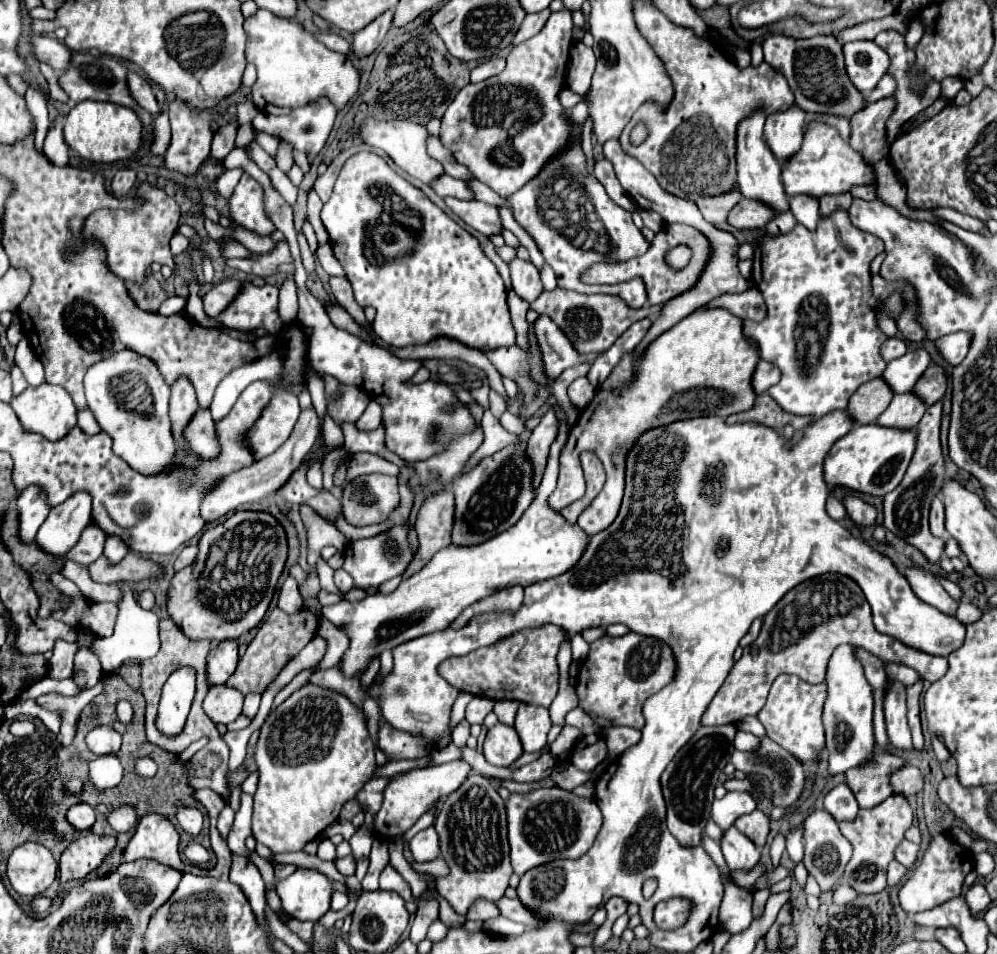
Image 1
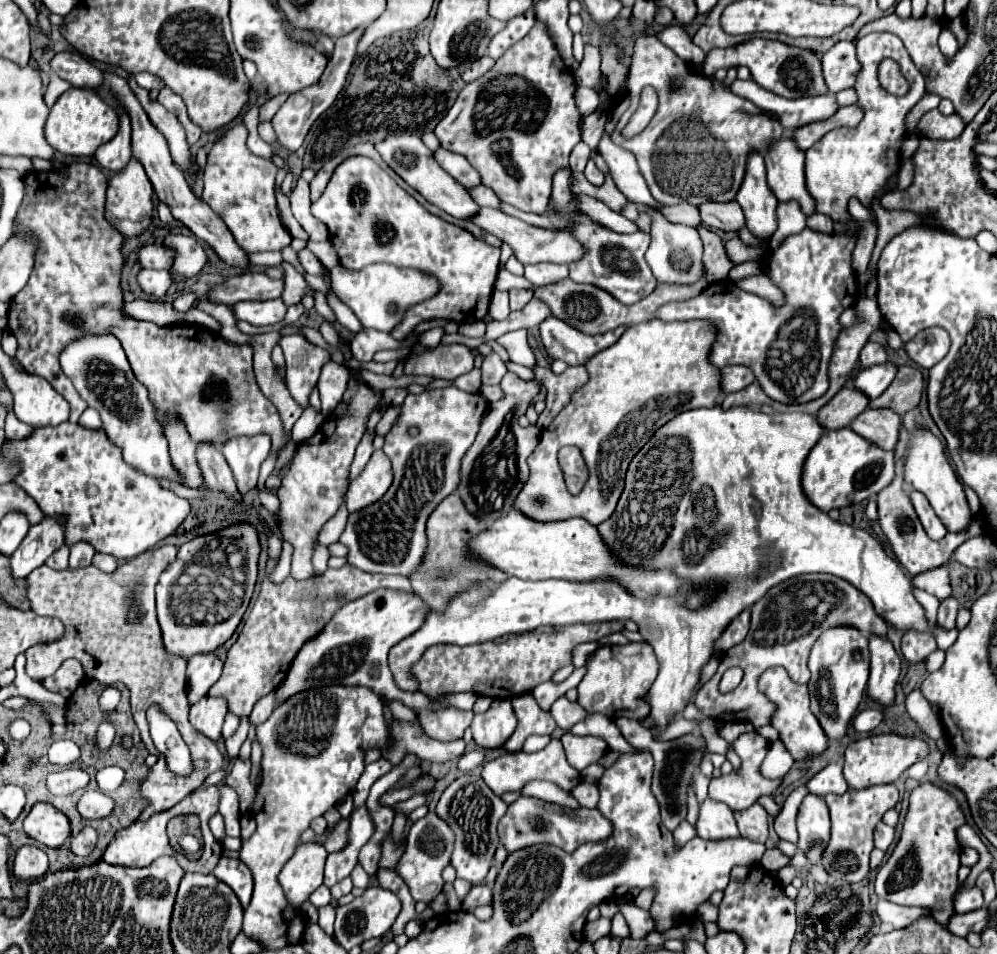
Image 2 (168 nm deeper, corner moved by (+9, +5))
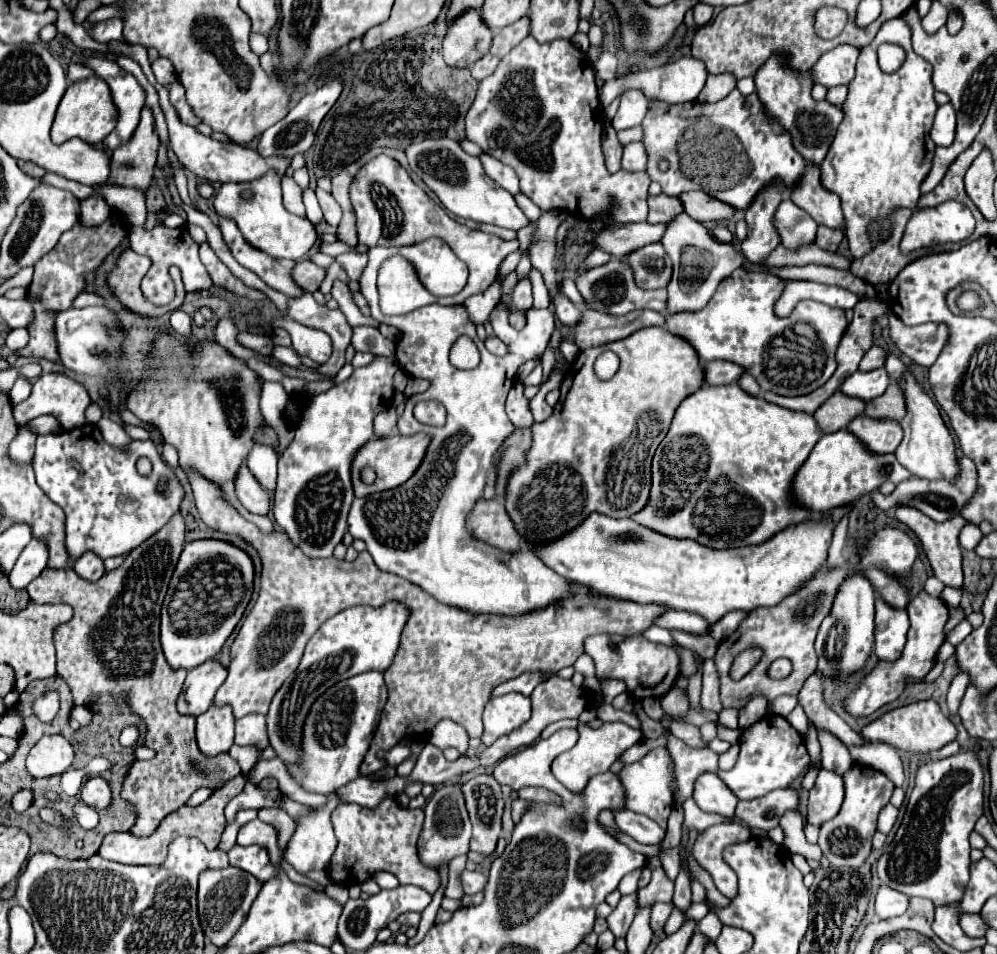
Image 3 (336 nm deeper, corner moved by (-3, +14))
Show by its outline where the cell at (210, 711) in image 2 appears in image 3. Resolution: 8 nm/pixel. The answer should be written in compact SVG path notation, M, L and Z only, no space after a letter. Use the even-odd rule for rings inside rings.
M212 705L202 717L196 717L196 743L206 757L228 753L234 743L234 715L230 709Z

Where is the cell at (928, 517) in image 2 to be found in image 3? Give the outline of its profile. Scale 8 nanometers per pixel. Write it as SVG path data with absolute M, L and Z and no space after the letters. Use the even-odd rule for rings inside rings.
M960 457L958 459L958 475L954 479L936 479L936 481L928 481L928 479L920 479L920 477L912 477L908 481L902 481L896 485L896 489L890 493L890 495L882 495L878 489L874 489L870 493L872 501L876 507L880 507L882 511L888 511L892 507L898 507L898 505L906 505L906 507L914 507L918 511L922 511L924 515L928 515L930 519L934 521L946 521L954 515L960 515L960 509L962 505L974 495L974 489L976 489L976 469L974 469L974 463L968 459L968 457Z

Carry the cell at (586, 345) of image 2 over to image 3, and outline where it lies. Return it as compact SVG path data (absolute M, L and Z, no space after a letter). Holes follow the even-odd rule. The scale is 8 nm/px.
M592 309L582 313L584 313L582 321L574 327L576 345L580 349L620 341L644 327L664 327L664 317L662 313L656 311L630 311L628 315L622 317Z

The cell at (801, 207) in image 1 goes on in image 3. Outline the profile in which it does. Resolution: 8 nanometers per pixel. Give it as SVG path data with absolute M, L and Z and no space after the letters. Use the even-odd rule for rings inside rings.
M782 199L776 213L774 213L774 227L780 235L780 243L790 249L796 251L802 245L814 243L816 239L816 223L812 221L812 217L802 211L798 205L792 203L792 199Z

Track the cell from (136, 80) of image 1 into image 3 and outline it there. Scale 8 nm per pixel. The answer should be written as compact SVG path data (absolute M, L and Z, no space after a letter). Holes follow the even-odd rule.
M109 41L110 49L113 52L120 55L128 55L132 59L136 59L140 63L140 67L144 69L144 75L148 77L148 81L156 87L158 95L160 95L160 107L166 115L166 123L168 123L168 133L170 133L170 147L172 151L176 153L176 157L180 159L180 163L190 169L192 173L196 173L198 177L202 179L210 179L210 181L254 181L254 179L260 179L264 173L268 173L270 169L274 169L278 173L278 177L284 177L286 173L286 167L290 161L282 161L282 157L260 157L254 149L248 149L248 147L242 147L242 145L236 145L236 143L220 143L220 141L214 141L212 137L204 137L200 135L194 127L188 127L184 125L174 107L170 105L168 101L168 89L164 85L160 85L150 69L150 63L148 63L148 53L146 47L141 45L132 45L125 43L118 43L118 41Z

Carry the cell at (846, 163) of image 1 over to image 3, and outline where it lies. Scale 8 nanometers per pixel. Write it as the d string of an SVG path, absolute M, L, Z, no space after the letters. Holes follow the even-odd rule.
M904 17L886 21L874 41L860 51L858 63L856 63L856 77L848 85L848 97L850 101L850 115L844 117L844 121L838 127L838 133L830 145L830 151L826 155L826 161L820 165L820 183L824 189L840 195L842 199L842 211L846 217L846 237L850 243L850 253L854 259L864 257L870 253L872 239L870 239L870 223L880 223L880 237L886 239L890 235L890 213L900 207L912 207L920 199L920 185L924 177L932 169L932 159L936 145L930 139L930 129L934 121L934 113L938 109L934 101L934 85L932 85L932 65L914 53L912 49L912 29ZM880 43L896 43L902 45L906 51L906 61L896 73L882 73L876 61L876 49Z

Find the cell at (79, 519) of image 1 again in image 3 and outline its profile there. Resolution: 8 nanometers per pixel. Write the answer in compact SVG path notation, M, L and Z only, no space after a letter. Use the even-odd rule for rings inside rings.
M32 539L26 549L22 551L22 555L18 557L8 581L14 589L24 589L32 579L36 579L44 569L46 569L46 545L44 541Z

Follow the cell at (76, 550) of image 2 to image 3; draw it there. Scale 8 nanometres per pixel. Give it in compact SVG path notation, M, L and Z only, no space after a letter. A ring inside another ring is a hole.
M84 553L84 555L78 559L78 563L74 565L74 571L76 571L82 579L94 583L94 581L98 581L98 579L104 575L104 565L102 565L102 559L94 557L94 553Z

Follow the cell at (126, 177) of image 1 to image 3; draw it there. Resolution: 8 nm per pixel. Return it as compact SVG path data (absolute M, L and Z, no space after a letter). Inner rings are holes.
M88 59L86 65L92 67L94 73L98 77L102 77L112 89L112 99L114 99L114 105L116 105L120 117L118 117L118 125L114 127L114 131L104 139L104 145L108 149L116 149L118 145L126 143L132 137L134 129L138 127L140 109L142 109L144 97L146 97L144 89L138 85L134 75L120 69L116 61Z

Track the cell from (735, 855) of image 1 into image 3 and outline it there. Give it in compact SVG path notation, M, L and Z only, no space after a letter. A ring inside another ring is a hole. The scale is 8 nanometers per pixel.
M702 773L694 783L692 793L696 805L708 813L720 813L724 817L734 817L734 809L738 799L726 789L722 779L716 773Z

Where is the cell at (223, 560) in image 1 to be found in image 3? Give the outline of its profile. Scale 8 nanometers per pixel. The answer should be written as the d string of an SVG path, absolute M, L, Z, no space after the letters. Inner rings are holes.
M218 539L186 543L160 613L160 643L172 669L190 671L216 657L246 611L252 579L252 559L232 543Z

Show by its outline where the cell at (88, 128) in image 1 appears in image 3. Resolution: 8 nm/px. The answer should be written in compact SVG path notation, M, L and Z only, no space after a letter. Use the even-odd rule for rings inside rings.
M92 75L88 79L74 81L68 85L68 89L58 105L50 137L56 145L60 145L72 137L78 137L90 145L98 145L104 141L104 137L108 133L112 133L112 129L116 127L116 121L118 121L118 111L116 111L116 105L112 103L108 83L104 79Z

